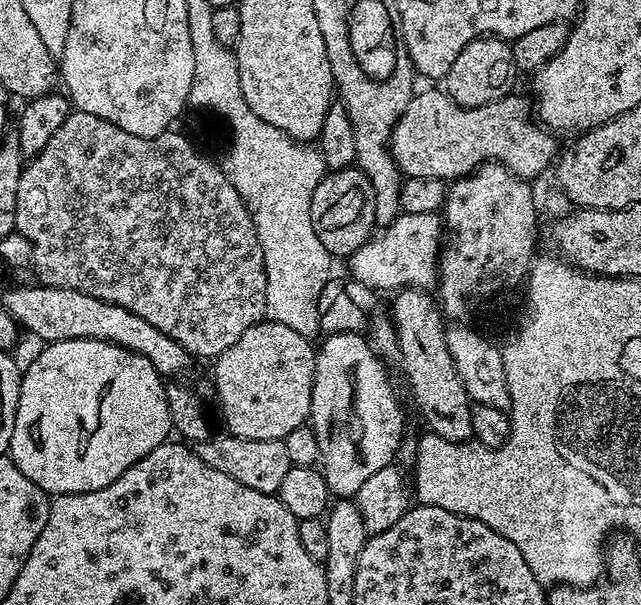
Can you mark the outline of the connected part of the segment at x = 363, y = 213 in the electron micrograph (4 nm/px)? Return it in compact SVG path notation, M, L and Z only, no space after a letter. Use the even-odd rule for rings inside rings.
M355 166L329 171L320 181L310 198L310 222L314 234L333 258L351 258L374 234L374 186L362 169Z

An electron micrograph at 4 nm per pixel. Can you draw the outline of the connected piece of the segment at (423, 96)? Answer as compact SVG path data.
M428 86L425 92L417 91L406 106L402 118L398 118L392 131L390 147L401 173L405 177L438 178L445 182L451 182L462 176L471 176L481 164L491 162L506 166L516 176L533 178L532 176L538 175L548 163L551 165L557 159L557 137L534 119L534 108L529 97L516 95L502 96L486 106L463 108L458 106L458 102L454 102L449 98L448 93L439 87Z

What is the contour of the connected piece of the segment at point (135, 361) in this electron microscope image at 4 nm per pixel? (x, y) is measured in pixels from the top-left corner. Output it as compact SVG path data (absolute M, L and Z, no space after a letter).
M57 340L49 343L32 360L29 368L23 369L20 378L20 393L18 394L18 410L14 418L14 434L12 435L12 446L10 459L16 463L18 470L30 478L41 490L51 494L53 497L69 496L75 492L89 492L90 490L102 490L102 486L110 486L114 478L118 478L134 462L146 458L150 450L165 443L173 431L172 419L170 418L170 406L166 398L166 384L160 372L146 362L142 354L134 354L117 344L111 344L105 340Z

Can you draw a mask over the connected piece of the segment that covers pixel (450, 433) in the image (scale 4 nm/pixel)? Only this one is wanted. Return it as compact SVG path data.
M401 288L391 300L390 319L395 325L400 347L398 364L404 367L404 376L412 387L412 400L428 423L427 431L455 444L469 443L473 439L474 402L466 394L466 386L462 386L462 378L454 366L454 358L446 342L446 320L441 305L431 291L423 288Z

